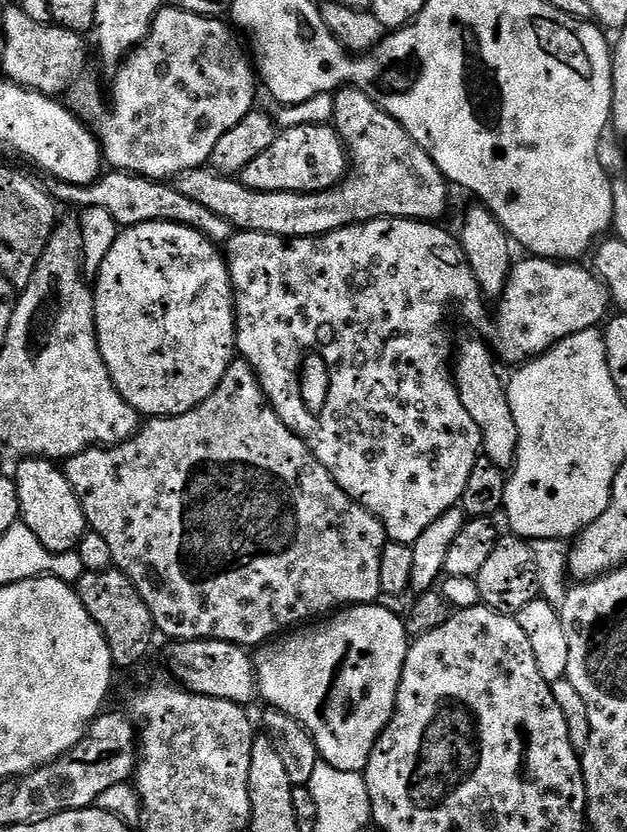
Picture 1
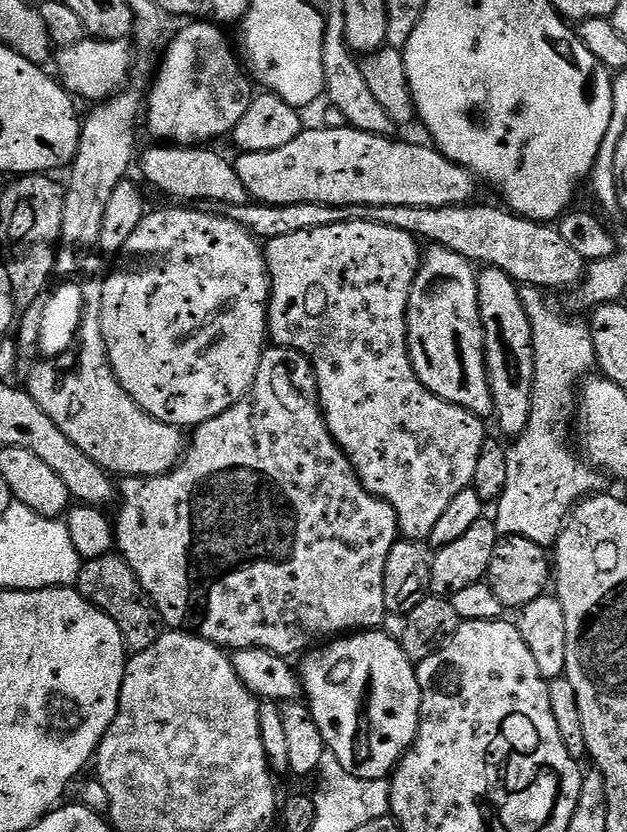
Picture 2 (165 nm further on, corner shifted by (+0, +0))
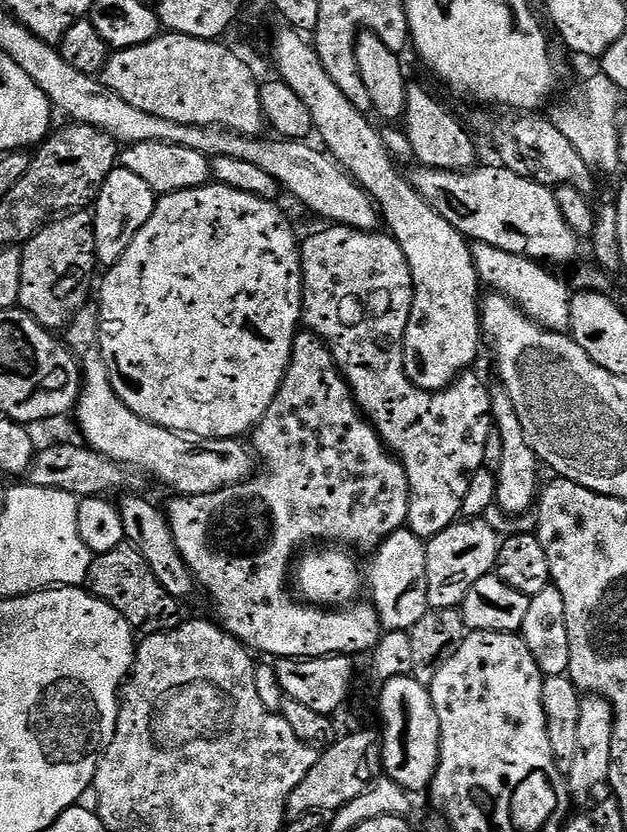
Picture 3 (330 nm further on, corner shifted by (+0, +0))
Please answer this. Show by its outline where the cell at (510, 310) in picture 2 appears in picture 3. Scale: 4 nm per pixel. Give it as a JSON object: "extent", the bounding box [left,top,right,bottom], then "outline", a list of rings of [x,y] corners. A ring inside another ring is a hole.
{"extent":[492,390,542,518],"outline":[[[503,390],[492,392],[492,422],[498,438],[502,438],[502,466],[495,472],[495,507],[505,512],[509,518],[516,518],[523,512],[531,513],[542,486],[542,479],[540,480],[542,465],[534,454],[530,442],[526,442],[526,430],[522,430],[522,422],[518,419],[518,410],[514,410],[514,402],[510,402],[508,393]]]}

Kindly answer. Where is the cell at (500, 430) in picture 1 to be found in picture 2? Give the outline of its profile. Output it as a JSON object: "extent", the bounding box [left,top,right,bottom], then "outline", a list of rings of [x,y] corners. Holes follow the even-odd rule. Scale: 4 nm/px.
{"extent":[408,246,493,418],"outline":[[[432,246],[423,253],[408,299],[408,357],[426,390],[475,416],[488,418],[493,415],[492,395],[478,314],[477,275],[469,260],[450,250]]]}

